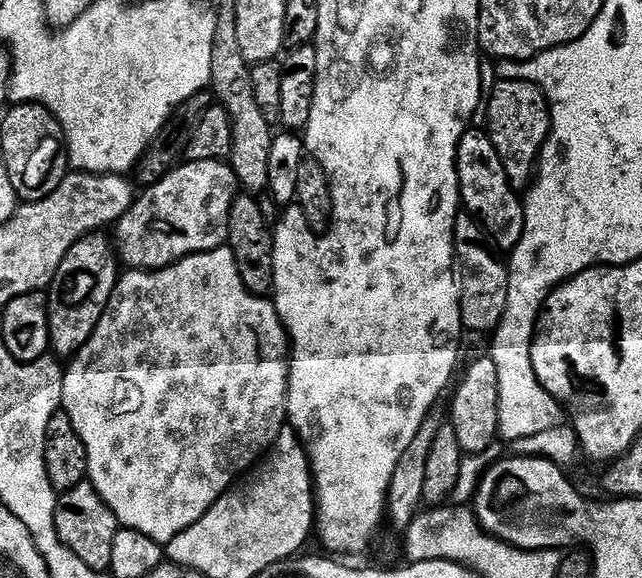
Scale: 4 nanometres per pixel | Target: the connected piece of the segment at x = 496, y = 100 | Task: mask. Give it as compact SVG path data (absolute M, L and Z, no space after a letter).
M501 80L491 85L487 97L488 137L498 150L498 158L502 158L502 166L508 175L508 181L517 190L524 190L531 185L537 171L540 151L548 140L548 131L552 129L552 119L548 109L548 99L538 85L528 80Z

